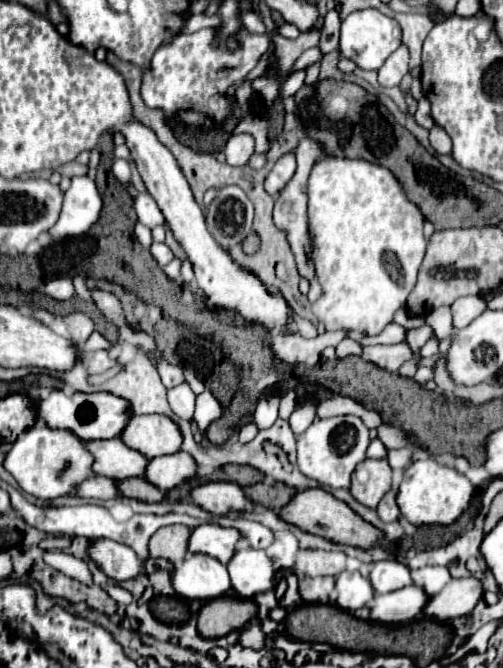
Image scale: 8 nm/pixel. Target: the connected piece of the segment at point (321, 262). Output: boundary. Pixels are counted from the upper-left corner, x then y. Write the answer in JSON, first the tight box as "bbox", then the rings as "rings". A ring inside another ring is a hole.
{"bbox":[308,157,426,335],"rings":[[[322,157],[312,167],[312,173],[310,173],[310,179],[308,179],[308,225],[310,225],[310,241],[312,241],[312,259],[314,259],[314,267],[316,267],[320,285],[322,285],[322,297],[312,305],[314,315],[326,325],[328,331],[354,329],[354,331],[360,331],[362,335],[378,335],[388,323],[394,323],[394,313],[398,309],[406,307],[406,299],[416,285],[418,269],[422,265],[424,251],[426,251],[426,239],[422,235],[424,217],[420,215],[418,207],[406,199],[402,187],[398,187],[398,181],[394,179],[394,175],[390,175],[390,171],[386,171],[384,167],[374,167],[374,163],[366,163],[362,159],[352,161],[352,159]]]}

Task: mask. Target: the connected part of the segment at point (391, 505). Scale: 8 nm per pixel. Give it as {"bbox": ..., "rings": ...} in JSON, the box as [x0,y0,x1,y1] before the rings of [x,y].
{"bbox":[378,483,400,521],"rings":[[[394,483],[394,487],[382,497],[382,501],[378,503],[378,515],[382,521],[398,521],[400,519],[400,509],[396,503],[396,493],[398,493],[398,483]]]}

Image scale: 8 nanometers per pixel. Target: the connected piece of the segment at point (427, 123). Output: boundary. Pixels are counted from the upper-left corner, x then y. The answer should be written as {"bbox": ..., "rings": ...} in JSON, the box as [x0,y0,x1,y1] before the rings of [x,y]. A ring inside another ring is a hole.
{"bbox":[412,97,434,129],"rings":[[[422,97],[422,99],[418,101],[416,113],[414,113],[412,117],[414,117],[414,121],[416,121],[420,127],[424,127],[424,129],[432,129],[432,127],[434,127],[434,121],[432,121],[432,117],[430,117],[430,103],[428,103],[426,97]]]}

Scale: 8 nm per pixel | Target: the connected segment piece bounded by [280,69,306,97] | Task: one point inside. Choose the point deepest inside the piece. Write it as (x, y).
(296, 81)

